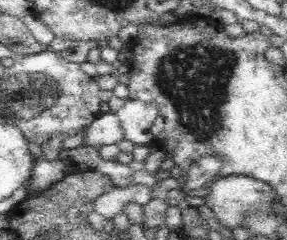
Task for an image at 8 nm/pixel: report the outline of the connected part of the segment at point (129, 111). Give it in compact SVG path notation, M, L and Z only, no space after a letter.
M126 99L123 107L115 114L119 117L123 134L135 146L155 144L154 136L150 133L155 118L157 107L141 100Z

